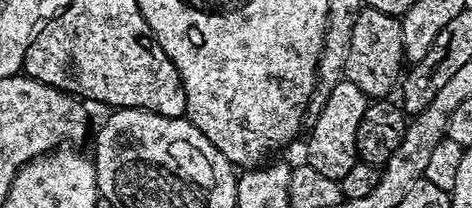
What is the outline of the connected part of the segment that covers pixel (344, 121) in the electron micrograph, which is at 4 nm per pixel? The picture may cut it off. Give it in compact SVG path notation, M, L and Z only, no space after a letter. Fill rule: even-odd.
M349 81L339 82L329 92L321 112L314 115L311 135L307 138L306 165L312 166L321 174L329 176L329 180L338 182L356 164L355 145L357 144L357 124L361 124L361 116L365 116L369 105L366 94L357 88L357 84Z

